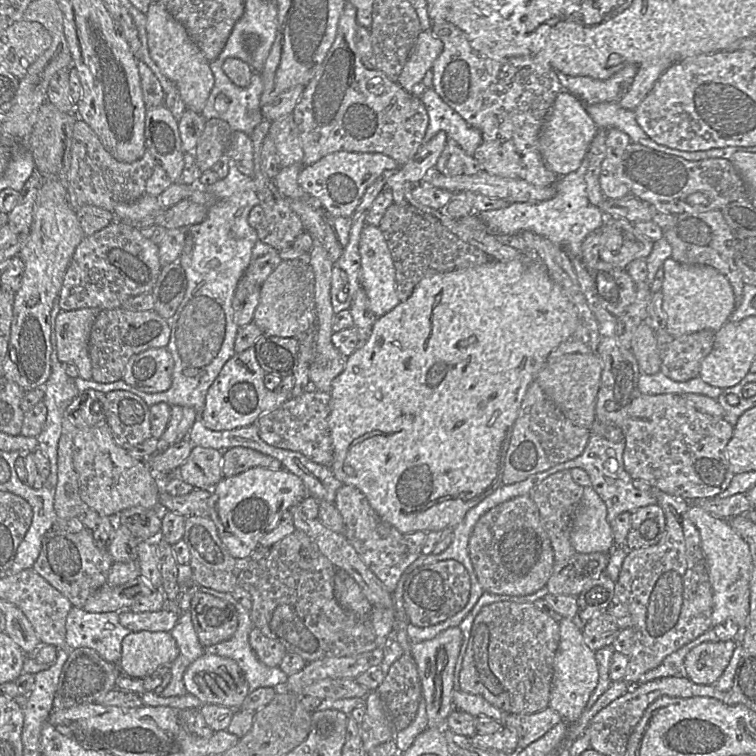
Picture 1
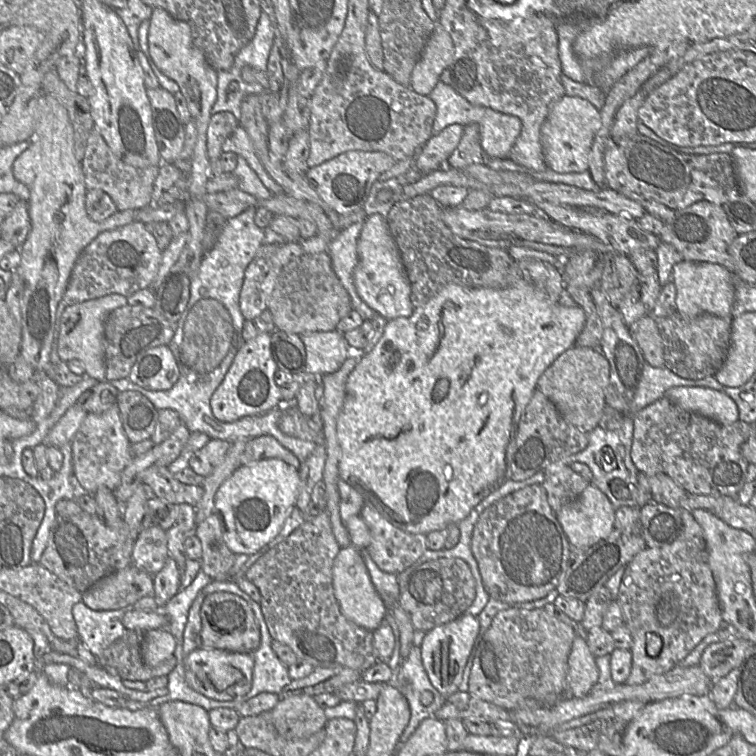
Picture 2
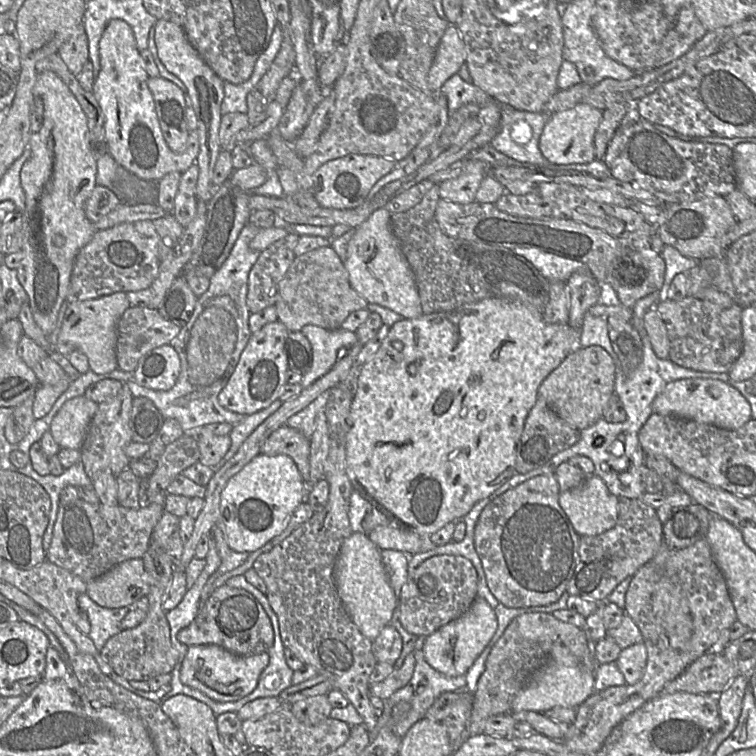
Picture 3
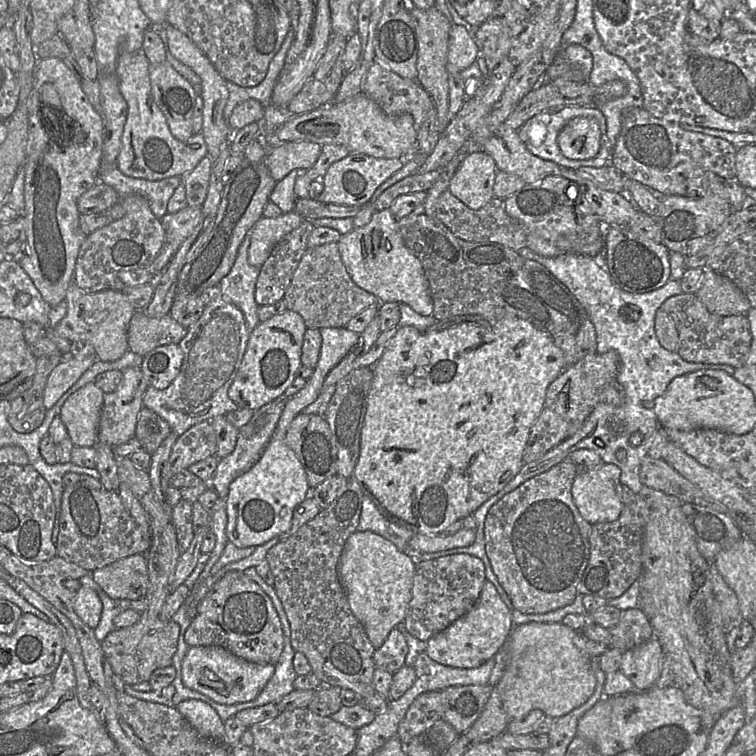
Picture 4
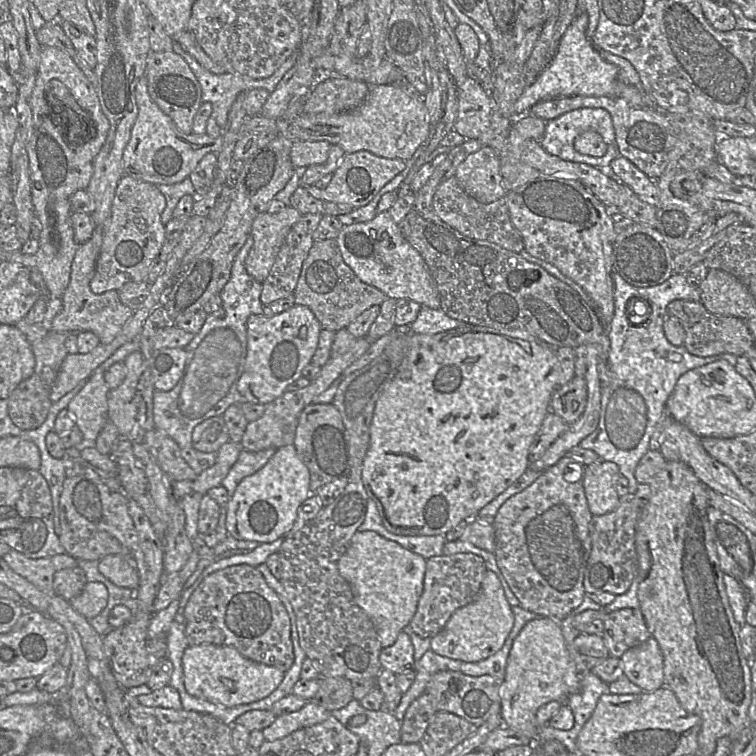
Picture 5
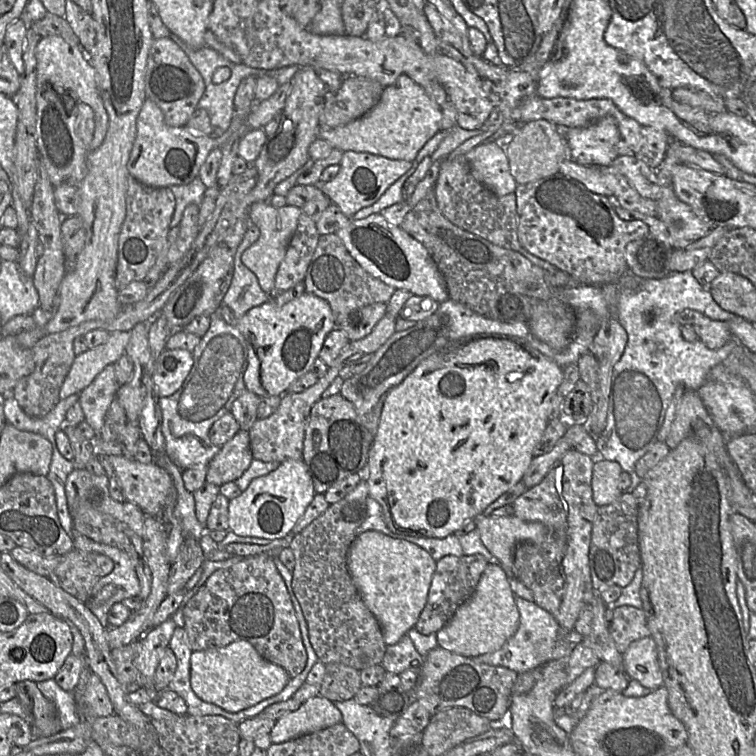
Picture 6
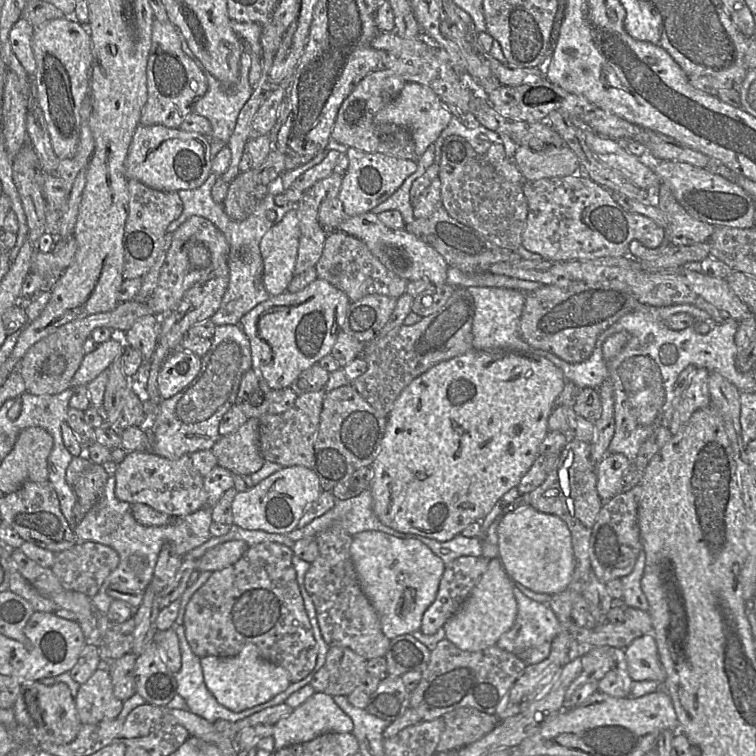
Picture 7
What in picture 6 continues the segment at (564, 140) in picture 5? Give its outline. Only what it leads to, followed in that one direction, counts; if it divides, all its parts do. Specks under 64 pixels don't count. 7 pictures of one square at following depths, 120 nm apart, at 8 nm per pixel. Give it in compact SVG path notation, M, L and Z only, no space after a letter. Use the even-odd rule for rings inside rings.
M604 117L582 128L563 129L570 160L582 166L610 166L619 156L617 145L622 140L615 120Z

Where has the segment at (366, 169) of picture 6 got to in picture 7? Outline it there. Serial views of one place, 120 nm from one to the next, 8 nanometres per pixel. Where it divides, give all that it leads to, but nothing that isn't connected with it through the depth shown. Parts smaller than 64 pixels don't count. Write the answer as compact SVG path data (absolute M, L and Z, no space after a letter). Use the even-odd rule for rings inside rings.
M349 147L345 153L349 159L346 173L343 175L338 198L343 210L349 217L371 212L373 208L386 201L417 170L417 162L396 158L381 153L368 153Z

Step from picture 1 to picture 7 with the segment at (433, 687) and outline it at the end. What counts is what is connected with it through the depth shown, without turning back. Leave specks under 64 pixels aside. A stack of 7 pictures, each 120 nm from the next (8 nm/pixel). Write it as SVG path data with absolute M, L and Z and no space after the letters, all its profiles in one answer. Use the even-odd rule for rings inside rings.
M490 559L487 570L468 597L443 625L445 639L457 648L469 652L481 651L496 645L500 637L511 629L516 620L517 602L513 594L514 585L500 559Z

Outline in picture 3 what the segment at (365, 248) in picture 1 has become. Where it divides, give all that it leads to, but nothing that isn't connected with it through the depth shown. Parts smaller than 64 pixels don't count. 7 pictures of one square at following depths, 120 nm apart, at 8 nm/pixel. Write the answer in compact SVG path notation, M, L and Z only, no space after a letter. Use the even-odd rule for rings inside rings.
M385 207L374 211L356 228L347 246L344 265L351 287L368 303L388 308L403 319L423 315L413 271L391 229L391 213Z

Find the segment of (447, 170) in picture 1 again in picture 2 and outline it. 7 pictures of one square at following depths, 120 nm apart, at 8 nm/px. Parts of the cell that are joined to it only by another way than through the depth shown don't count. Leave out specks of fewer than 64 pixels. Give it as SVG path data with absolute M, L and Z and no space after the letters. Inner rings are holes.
M472 123L464 127L461 140L447 158L446 167L462 170L472 164L484 165L489 158L481 147L479 125Z

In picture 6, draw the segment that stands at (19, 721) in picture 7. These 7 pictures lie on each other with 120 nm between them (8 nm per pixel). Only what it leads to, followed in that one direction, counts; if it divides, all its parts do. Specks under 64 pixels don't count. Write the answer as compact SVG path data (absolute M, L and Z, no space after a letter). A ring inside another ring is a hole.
M24 680L16 683L16 696L32 715L34 738L48 737L62 731L55 704L42 694L36 682Z

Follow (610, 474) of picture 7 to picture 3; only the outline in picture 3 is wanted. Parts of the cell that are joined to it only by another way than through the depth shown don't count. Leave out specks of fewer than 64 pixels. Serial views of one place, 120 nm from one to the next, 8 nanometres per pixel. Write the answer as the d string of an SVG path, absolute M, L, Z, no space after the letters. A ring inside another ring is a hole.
M595 474L587 476L577 488L563 491L559 496L559 505L579 536L599 535L613 528L619 518L618 504L619 498L613 495L605 482Z

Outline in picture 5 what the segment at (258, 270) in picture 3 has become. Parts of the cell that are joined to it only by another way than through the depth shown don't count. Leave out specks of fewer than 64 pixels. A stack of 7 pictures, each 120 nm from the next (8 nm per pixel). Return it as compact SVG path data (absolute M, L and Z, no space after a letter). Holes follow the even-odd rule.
M305 214L287 234L269 275L262 283L260 300L268 305L293 294L304 260L314 244L313 233L323 215Z

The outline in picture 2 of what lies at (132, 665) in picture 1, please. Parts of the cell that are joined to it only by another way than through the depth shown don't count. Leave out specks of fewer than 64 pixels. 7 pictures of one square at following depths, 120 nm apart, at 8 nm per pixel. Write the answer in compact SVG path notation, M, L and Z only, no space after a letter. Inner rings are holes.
M167 629L148 630L143 635L141 655L147 666L154 667L174 655L176 640Z

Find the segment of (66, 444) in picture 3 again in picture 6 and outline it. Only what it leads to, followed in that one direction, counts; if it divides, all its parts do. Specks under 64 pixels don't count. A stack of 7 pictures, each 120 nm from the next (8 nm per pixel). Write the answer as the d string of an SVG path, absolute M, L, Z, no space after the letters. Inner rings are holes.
M107 365L96 378L79 393L78 402L85 421L99 433L103 427L107 410L116 398L118 384L114 365Z

